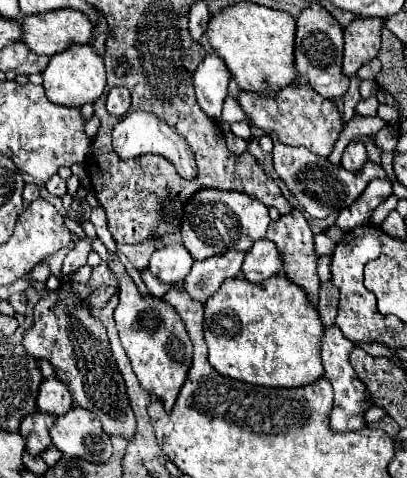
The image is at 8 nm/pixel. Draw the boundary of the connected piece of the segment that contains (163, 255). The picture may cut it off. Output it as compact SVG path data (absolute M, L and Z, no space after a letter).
M169 244L153 252L149 270L161 282L177 282L183 280L191 270L193 258L183 244Z

